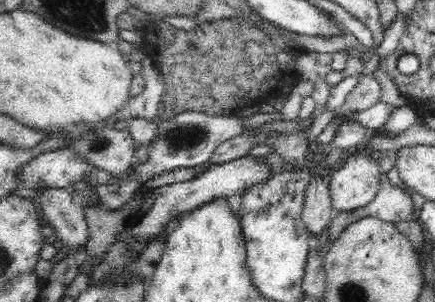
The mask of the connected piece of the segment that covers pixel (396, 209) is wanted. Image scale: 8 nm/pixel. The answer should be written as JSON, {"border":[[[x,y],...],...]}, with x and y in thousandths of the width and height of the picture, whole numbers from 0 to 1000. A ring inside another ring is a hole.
{"border":[[[890,573],[874,576],[871,629],[848,675],[805,705],[782,702],[768,715],[754,748],[756,795],[768,805],[805,742],[832,722],[857,719],[913,745],[961,725],[959,715],[945,642],[929,619],[899,609]]]}

